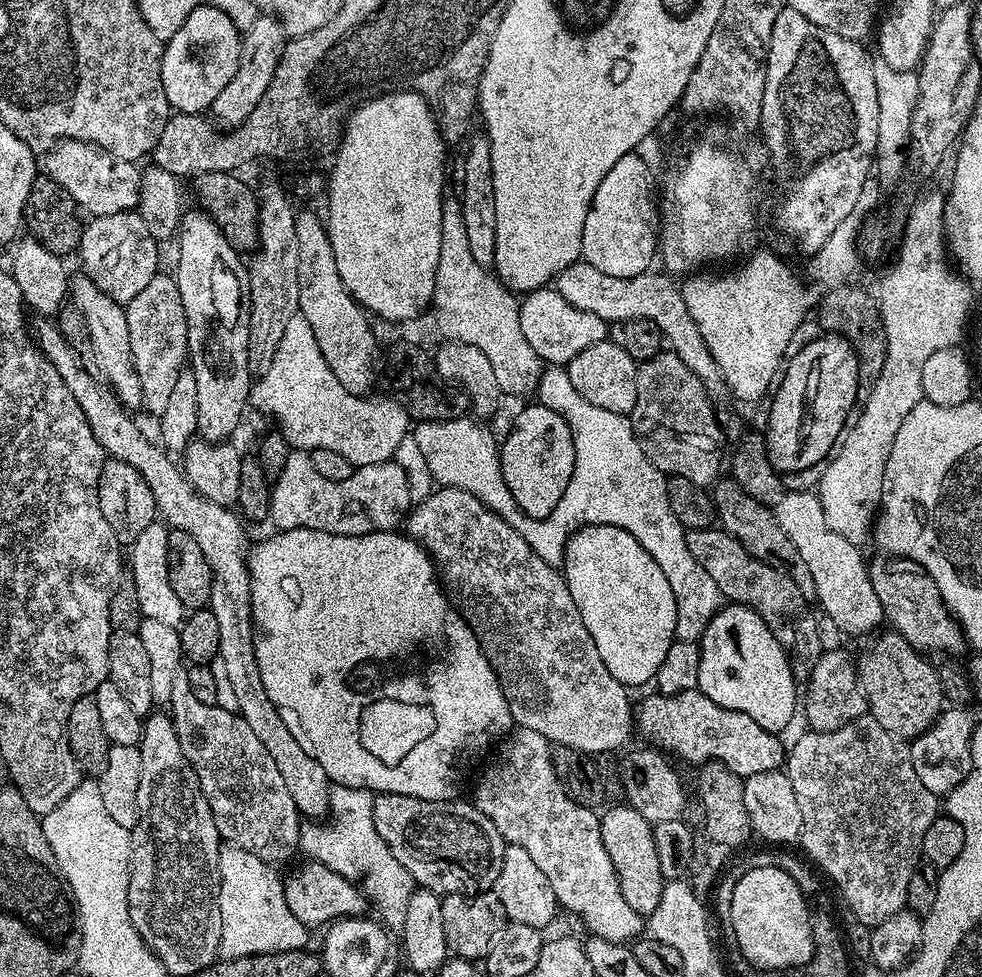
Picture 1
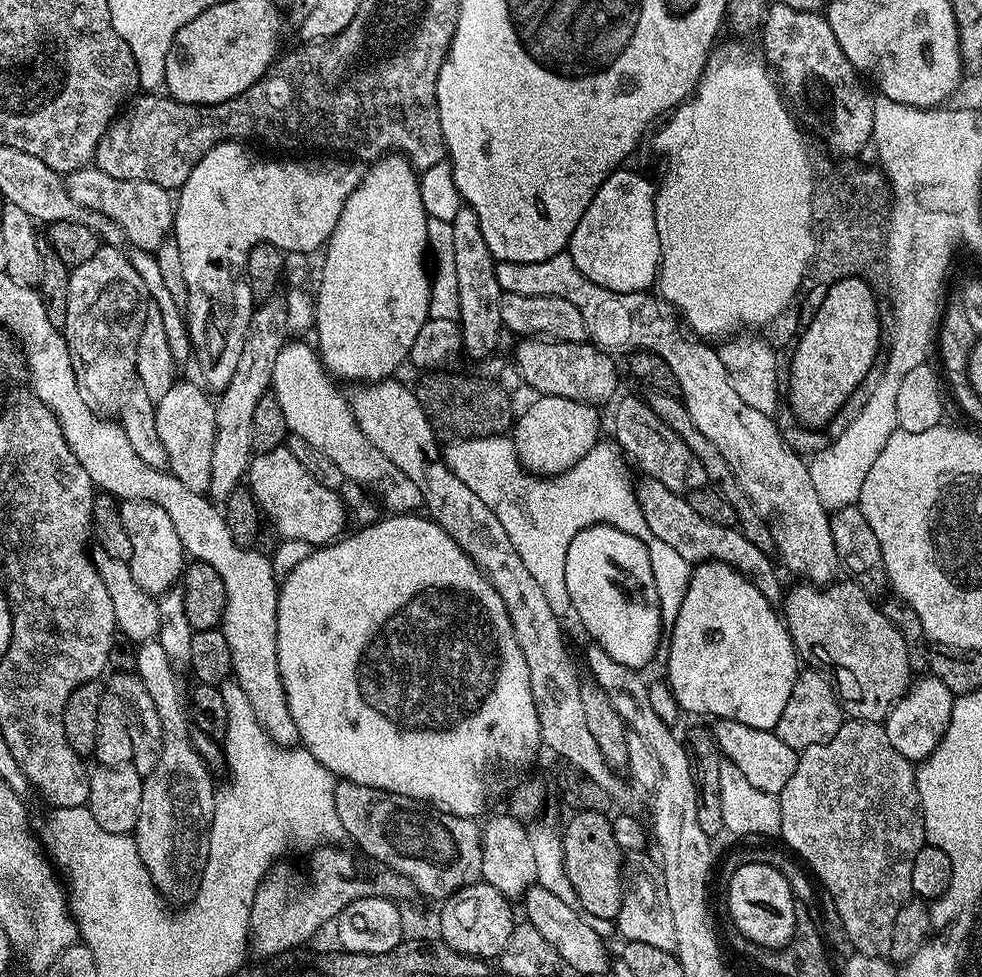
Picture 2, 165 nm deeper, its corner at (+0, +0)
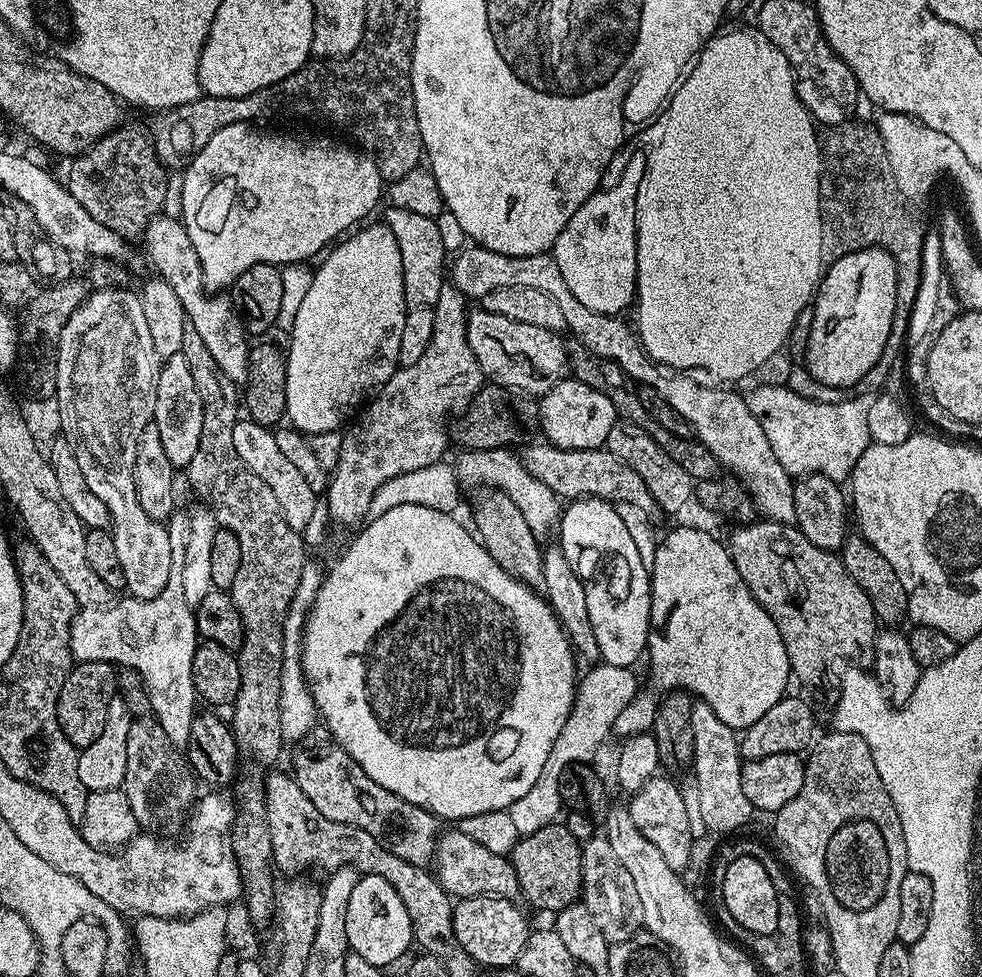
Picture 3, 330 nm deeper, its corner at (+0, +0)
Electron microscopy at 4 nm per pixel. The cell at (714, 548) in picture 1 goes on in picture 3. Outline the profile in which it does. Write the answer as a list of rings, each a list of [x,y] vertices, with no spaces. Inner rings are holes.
[[[532,442],[523,449],[522,459],[529,474],[538,478],[538,482],[550,486],[555,496],[569,501],[593,496],[599,500],[633,504],[646,513],[651,513],[656,508],[654,498],[642,477],[626,462],[622,462],[622,458],[608,451],[607,447],[562,450],[547,442]]]

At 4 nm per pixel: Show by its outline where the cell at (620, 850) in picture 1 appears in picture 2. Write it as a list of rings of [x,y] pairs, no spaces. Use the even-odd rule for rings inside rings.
[[[576,812],[562,828],[561,839],[564,851],[564,866],[567,878],[574,888],[575,903],[582,909],[585,917],[594,917],[615,921],[622,903],[622,851],[616,844],[612,833],[612,821],[603,812]]]

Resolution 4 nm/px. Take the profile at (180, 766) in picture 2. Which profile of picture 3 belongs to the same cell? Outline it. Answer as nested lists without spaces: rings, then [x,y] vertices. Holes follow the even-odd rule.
[[[177,510],[169,517],[166,527],[168,529],[168,537],[170,538],[170,573],[166,580],[166,586],[162,590],[162,594],[158,594],[154,598],[149,600],[143,600],[137,596],[128,596],[123,598],[124,600],[117,599],[115,602],[109,602],[103,606],[84,606],[77,611],[76,617],[72,619],[72,629],[70,630],[70,642],[68,647],[72,649],[72,655],[77,661],[88,662],[84,660],[117,660],[117,665],[120,668],[132,668],[141,675],[144,680],[144,686],[149,694],[151,715],[156,721],[162,726],[162,730],[166,730],[166,738],[170,738],[170,742],[177,746],[187,745],[188,739],[190,738],[190,726],[192,725],[192,719],[198,714],[198,697],[196,694],[196,687],[194,686],[194,678],[192,677],[192,659],[196,653],[196,645],[198,643],[198,633],[196,631],[196,614],[192,607],[186,602],[186,594],[182,594],[183,585],[183,567],[185,565],[185,554],[187,539],[190,536],[190,524],[189,524],[189,513],[183,510]]]

